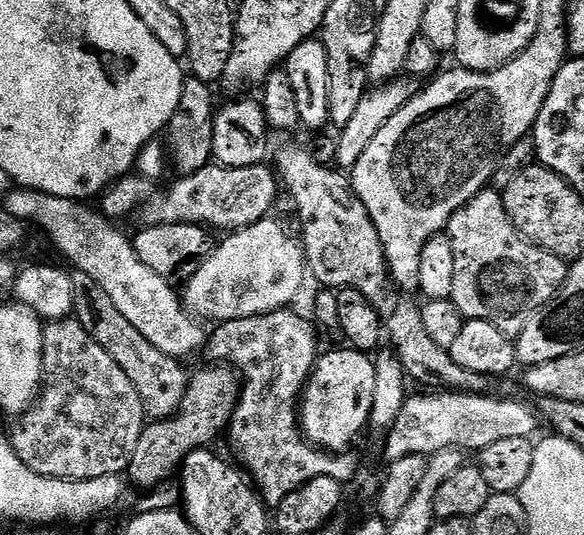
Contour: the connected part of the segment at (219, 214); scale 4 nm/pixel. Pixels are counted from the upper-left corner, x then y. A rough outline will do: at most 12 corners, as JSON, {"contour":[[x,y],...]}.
{"contour":[[210,163],[140,208],[145,227],[245,229],[279,191],[268,164]]}

